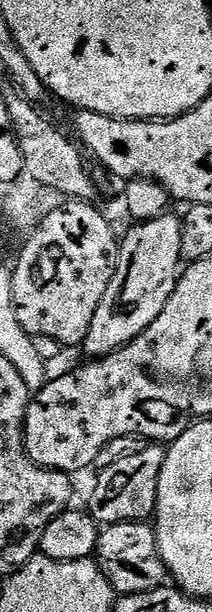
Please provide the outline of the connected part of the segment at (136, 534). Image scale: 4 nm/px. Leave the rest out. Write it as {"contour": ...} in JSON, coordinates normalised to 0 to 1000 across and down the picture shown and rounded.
{"contour":[[[670,850],[486,858],[453,887],[443,913],[481,938],[500,938],[533,967],[566,974],[769,961],[802,948],[783,918],[745,899],[731,861]]]}

